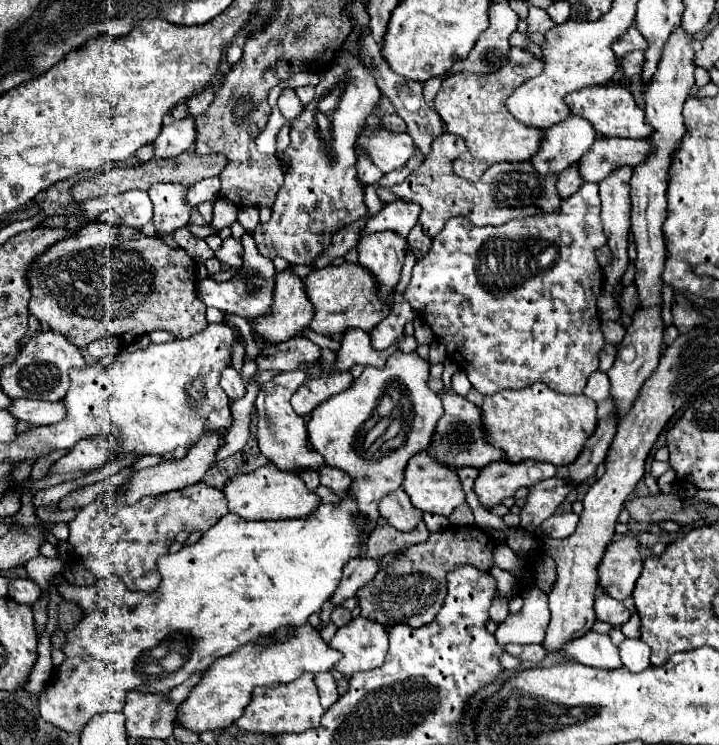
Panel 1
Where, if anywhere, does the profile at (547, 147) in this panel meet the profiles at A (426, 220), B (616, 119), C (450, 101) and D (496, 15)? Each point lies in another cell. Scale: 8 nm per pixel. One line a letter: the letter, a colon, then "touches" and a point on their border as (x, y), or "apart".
A: touches (541, 173)
B: touches (588, 121)
C: touches (539, 145)
D: apart

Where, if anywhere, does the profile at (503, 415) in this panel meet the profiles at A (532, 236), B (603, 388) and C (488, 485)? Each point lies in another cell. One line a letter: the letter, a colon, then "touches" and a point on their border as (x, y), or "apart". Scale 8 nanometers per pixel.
A: touches (531, 385)
B: touches (589, 397)
C: touches (534, 460)

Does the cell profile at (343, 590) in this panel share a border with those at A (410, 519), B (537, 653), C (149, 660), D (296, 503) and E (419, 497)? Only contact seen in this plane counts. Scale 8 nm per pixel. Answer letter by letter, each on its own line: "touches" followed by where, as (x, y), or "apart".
A: apart
B: apart
C: touches (341, 574)
D: apart
E: apart

